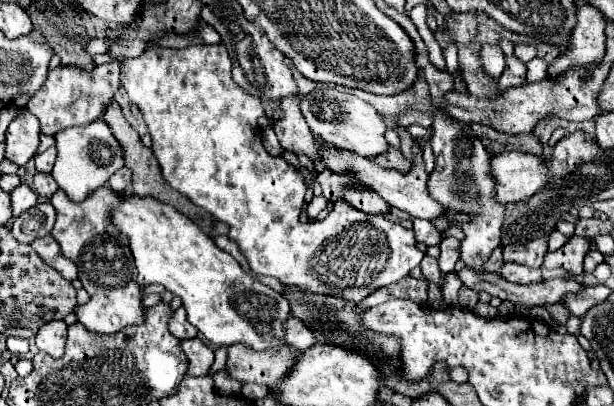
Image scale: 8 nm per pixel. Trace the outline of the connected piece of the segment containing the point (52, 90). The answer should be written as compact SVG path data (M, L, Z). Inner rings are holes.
M112 60L108 64L96 66L94 70L82 70L78 66L56 66L50 70L48 80L44 86L28 100L26 108L30 114L34 114L40 120L42 134L54 136L56 132L70 128L70 126L82 126L98 120L110 102L110 96L120 86L120 62Z

